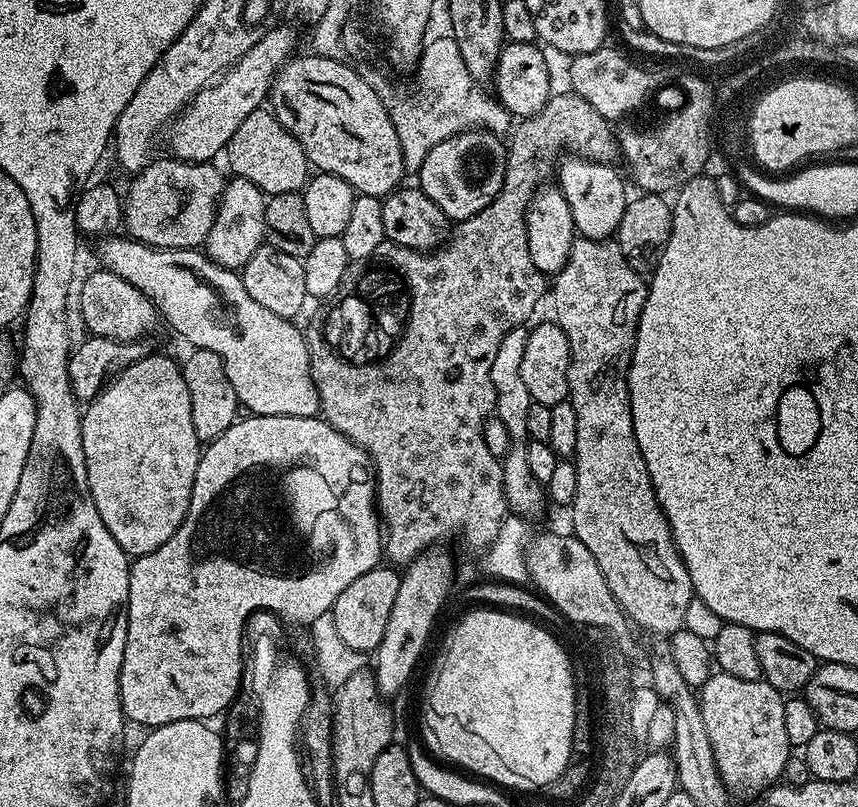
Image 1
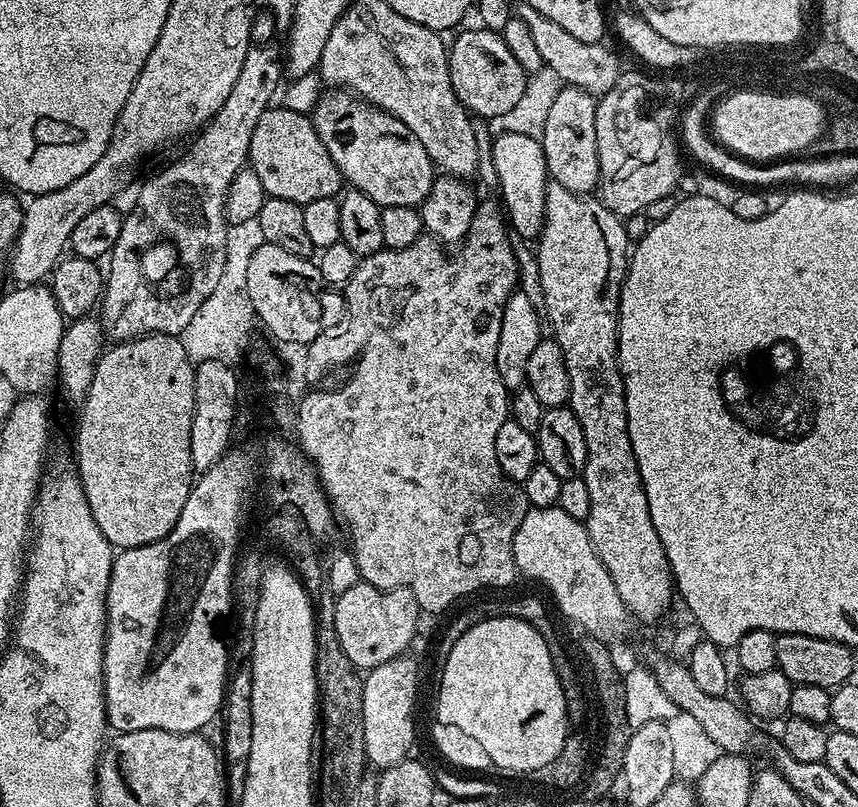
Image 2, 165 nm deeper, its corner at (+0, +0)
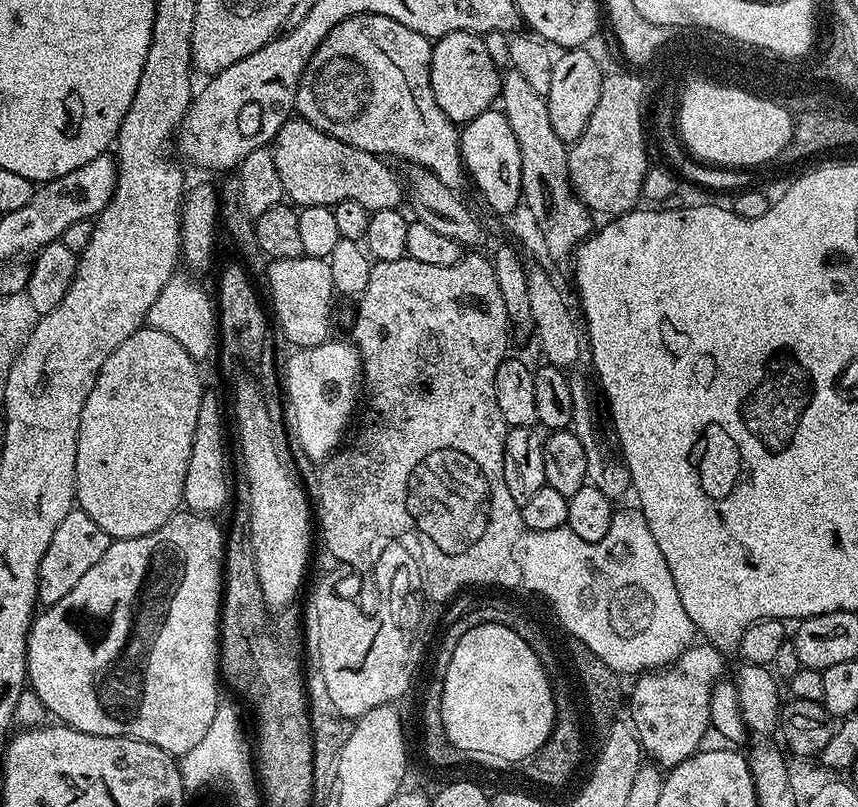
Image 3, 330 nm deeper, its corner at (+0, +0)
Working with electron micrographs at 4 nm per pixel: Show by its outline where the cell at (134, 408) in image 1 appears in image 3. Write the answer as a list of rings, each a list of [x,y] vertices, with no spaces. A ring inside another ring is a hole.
[[[147,326],[130,334],[130,338],[126,338],[126,342],[122,342],[122,346],[118,346],[118,350],[114,350],[114,354],[106,358],[106,362],[102,362],[100,373],[94,382],[94,390],[90,390],[90,398],[86,398],[86,406],[82,406],[80,415],[76,455],[76,504],[86,514],[90,514],[90,518],[94,518],[94,522],[98,522],[98,526],[102,526],[102,530],[106,530],[106,534],[113,540],[142,538],[146,534],[155,534],[181,507],[190,450],[194,446],[194,426],[198,426],[198,406],[206,391],[205,385],[200,385],[200,372],[196,368],[199,368],[197,361],[192,360],[190,354],[186,354],[186,350],[182,350],[182,346],[178,346],[178,342],[170,338],[170,334],[162,334],[162,330]]]

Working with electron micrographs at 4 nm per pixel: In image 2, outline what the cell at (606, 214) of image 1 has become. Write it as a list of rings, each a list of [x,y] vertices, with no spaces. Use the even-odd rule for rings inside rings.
[[[561,87],[560,93],[551,103],[545,134],[540,140],[540,145],[544,147],[549,177],[571,192],[595,193],[600,182],[598,142],[594,134],[596,102],[597,97],[584,89]]]

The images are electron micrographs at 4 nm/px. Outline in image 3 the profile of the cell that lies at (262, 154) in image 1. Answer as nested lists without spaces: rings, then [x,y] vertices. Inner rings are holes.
[[[290,118],[278,130],[270,145],[278,178],[284,187],[285,197],[300,208],[322,206],[327,208],[338,202],[356,200],[369,213],[400,208],[406,200],[406,184],[396,177],[387,159],[375,152],[358,150],[299,118]]]

